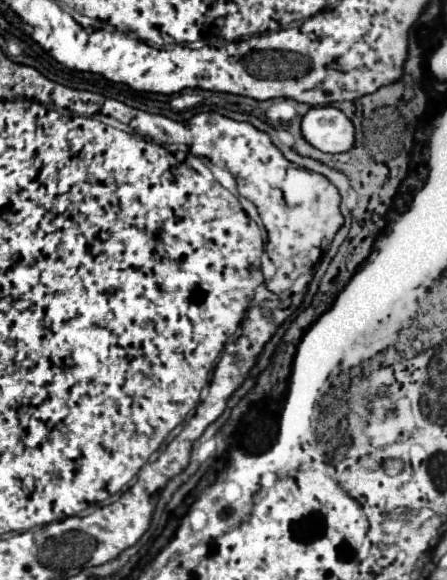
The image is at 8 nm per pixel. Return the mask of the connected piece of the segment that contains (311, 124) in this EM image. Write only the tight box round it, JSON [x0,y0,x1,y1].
[301,107,355,153]

